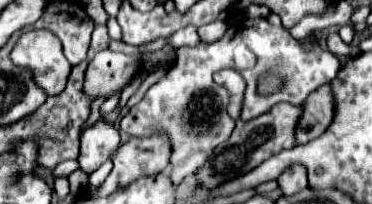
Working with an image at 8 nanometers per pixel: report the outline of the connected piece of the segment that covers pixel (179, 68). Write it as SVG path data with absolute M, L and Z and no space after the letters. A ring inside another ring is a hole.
M243 19L229 25L225 35L215 43L199 41L199 45L195 47L177 49L177 59L169 73L161 81L157 81L145 93L143 101L131 107L131 111L121 119L121 129L127 131L131 137L145 137L151 135L155 129L163 129L169 135L169 141L173 145L171 177L175 185L179 185L181 179L191 177L193 171L197 171L197 167L201 167L201 163L205 163L205 159L211 155L213 147L229 139L231 131L235 129L235 119L227 115L229 93L213 81L213 73L225 67L239 71L247 81L247 95L243 101L241 119L249 121L269 111L269 107L279 101L299 105L319 85L333 81L341 69L341 63L327 49L315 49L311 53L305 53L299 41L293 39L283 25L275 27L267 19ZM279 59L285 65L277 63ZM267 71L283 75L285 83L275 93L259 95L257 79Z

